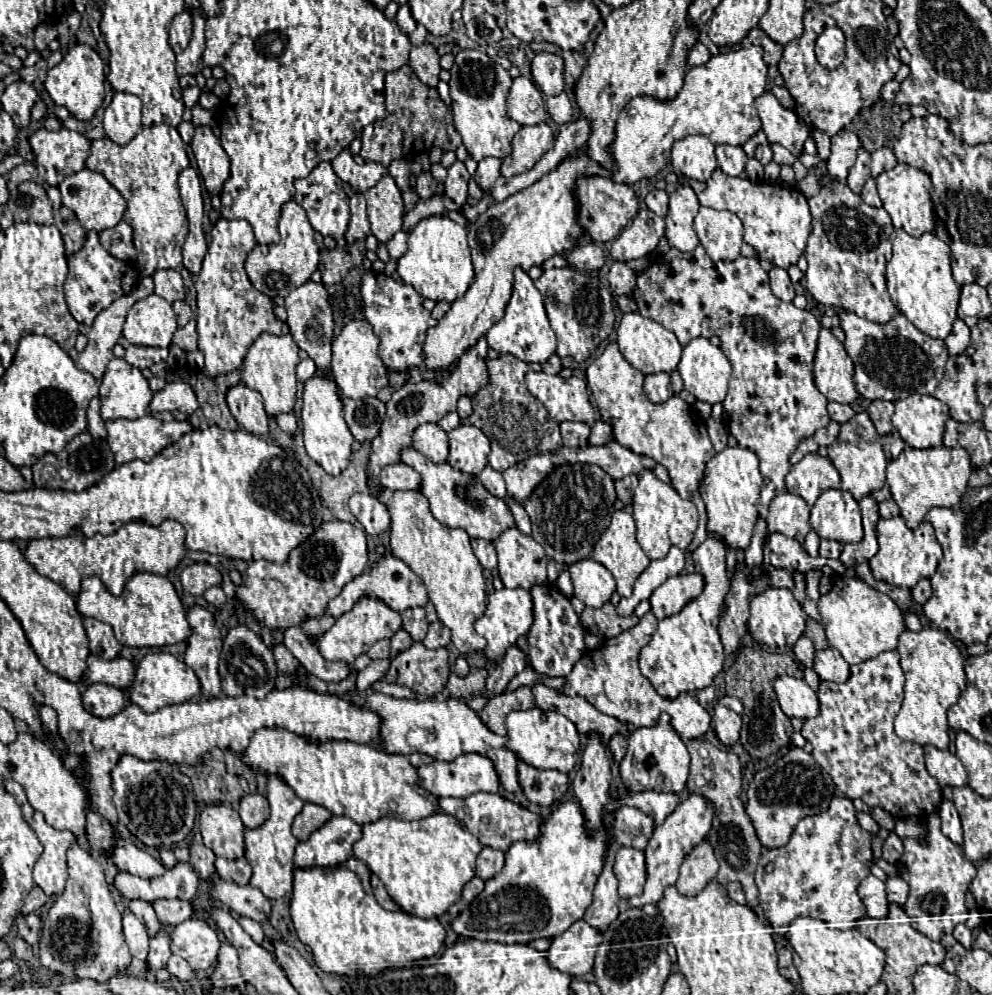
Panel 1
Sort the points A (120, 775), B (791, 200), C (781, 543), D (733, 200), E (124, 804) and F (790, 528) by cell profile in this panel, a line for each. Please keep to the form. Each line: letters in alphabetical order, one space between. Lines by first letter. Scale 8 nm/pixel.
A E
B D
C
F

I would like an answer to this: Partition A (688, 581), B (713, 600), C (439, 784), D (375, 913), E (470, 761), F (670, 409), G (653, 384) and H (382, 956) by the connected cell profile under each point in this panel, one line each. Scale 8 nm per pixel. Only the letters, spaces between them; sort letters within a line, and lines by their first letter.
A
B
C E
D H
F
G

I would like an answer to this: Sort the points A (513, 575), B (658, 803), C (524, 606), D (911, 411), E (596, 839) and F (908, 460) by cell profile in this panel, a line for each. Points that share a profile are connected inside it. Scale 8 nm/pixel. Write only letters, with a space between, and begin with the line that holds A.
A
B E
C
D
F

